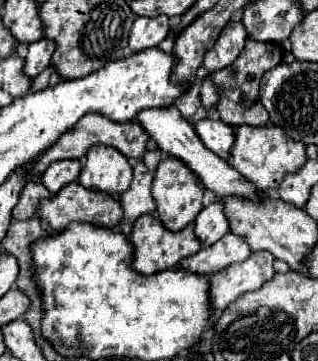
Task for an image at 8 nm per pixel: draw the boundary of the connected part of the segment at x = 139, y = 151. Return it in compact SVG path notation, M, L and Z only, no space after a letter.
M90 113L90 115L82 117L82 121L78 121L78 125L74 125L74 129L70 129L66 135L62 135L38 161L34 161L34 165L30 169L30 177L40 175L56 159L82 159L86 155L86 151L96 143L102 143L106 147L118 149L126 159L142 159L146 155L146 151L148 151L146 149L148 141L150 141L148 133L136 121L132 121L132 123L116 123L116 121L110 121L108 117L102 117L98 113Z

